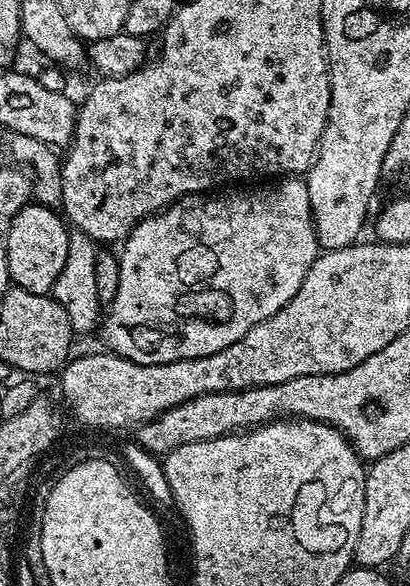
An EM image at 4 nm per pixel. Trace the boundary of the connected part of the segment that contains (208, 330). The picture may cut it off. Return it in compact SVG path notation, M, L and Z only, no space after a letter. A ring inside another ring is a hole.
M284 177L273 183L276 183L273 187L256 187L253 191L220 189L215 193L185 195L183 199L171 203L169 207L157 211L155 215L147 215L145 219L141 219L140 224L125 237L119 248L118 293L114 293L114 301L107 304L102 315L102 322L98 327L98 335L104 338L104 343L108 346L105 348L111 354L121 355L124 359L142 365L162 365L179 359L206 357L210 353L218 353L234 345L234 341L246 337L246 333L250 333L254 325L274 317L278 309L282 309L292 300L294 293L298 293L310 265L314 265L317 255L321 254L322 248L316 239L307 182L300 177ZM272 239L276 243L284 243L284 251L271 251Z

